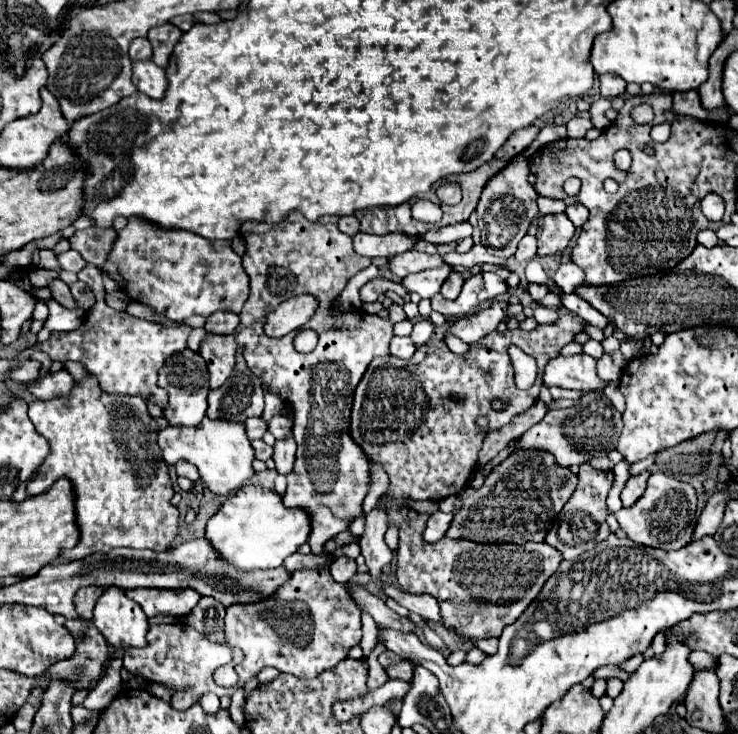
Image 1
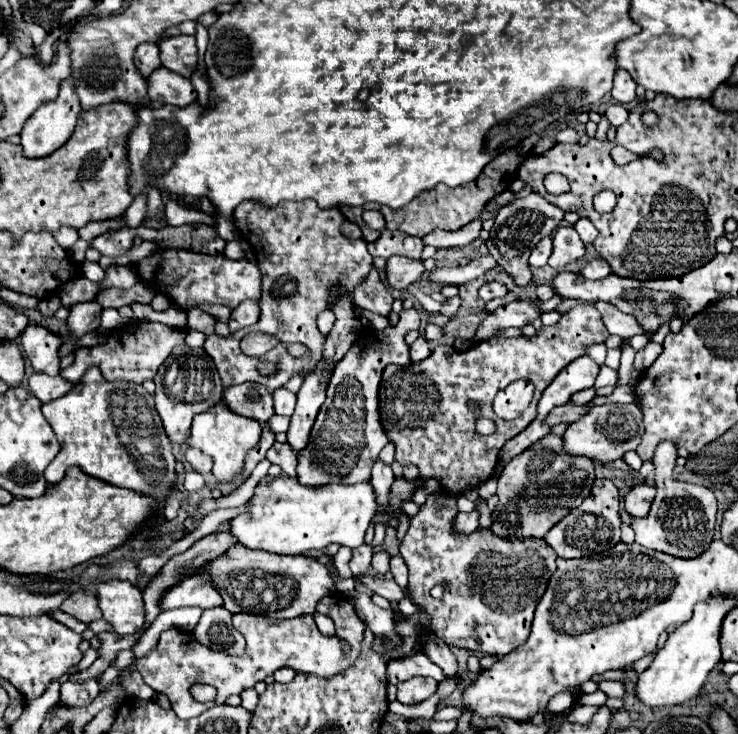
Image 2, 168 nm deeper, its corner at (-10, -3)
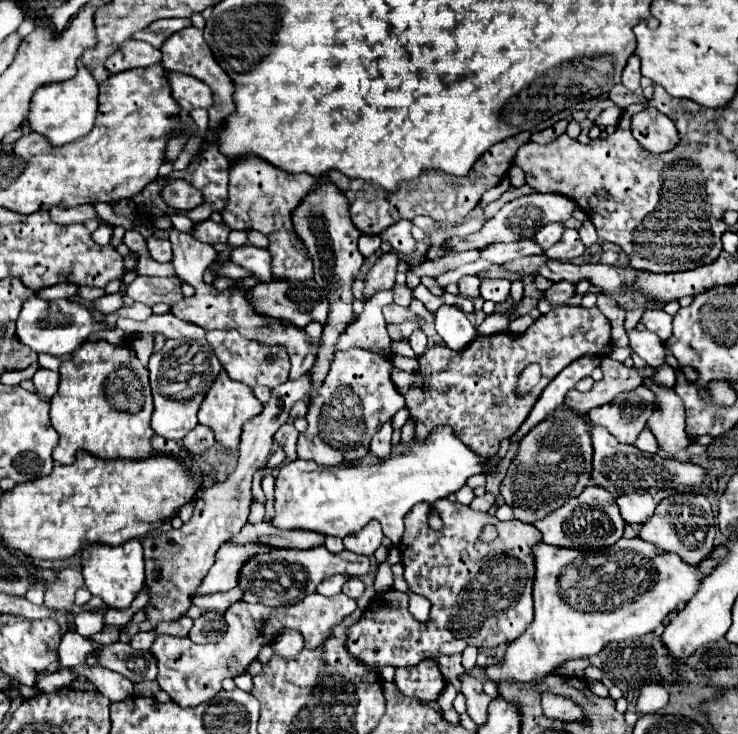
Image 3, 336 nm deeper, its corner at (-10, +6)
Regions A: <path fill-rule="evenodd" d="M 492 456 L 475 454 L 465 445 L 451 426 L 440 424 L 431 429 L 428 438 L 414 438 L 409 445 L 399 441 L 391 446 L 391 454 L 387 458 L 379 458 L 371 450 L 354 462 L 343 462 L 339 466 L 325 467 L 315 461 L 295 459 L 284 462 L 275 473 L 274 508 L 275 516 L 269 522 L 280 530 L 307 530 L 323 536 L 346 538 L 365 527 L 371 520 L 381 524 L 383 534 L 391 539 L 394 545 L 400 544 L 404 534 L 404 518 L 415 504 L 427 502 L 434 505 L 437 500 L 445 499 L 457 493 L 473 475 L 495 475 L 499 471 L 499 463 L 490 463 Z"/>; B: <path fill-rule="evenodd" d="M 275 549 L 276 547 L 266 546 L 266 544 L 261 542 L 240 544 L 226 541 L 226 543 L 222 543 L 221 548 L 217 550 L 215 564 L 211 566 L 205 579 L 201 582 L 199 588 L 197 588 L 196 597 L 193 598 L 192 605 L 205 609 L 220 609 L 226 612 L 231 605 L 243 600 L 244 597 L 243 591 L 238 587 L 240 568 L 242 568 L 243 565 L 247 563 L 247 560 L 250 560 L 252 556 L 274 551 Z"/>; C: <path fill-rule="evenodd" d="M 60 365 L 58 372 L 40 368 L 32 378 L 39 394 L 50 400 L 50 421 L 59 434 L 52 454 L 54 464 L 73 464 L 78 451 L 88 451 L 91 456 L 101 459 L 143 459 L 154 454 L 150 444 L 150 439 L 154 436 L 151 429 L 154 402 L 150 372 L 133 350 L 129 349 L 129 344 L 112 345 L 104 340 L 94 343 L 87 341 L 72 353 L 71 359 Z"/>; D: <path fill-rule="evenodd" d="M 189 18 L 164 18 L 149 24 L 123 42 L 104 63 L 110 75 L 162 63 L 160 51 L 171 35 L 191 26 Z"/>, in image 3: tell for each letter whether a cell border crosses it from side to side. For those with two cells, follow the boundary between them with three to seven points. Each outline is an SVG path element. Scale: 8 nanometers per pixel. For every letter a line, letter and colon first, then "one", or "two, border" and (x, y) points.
A: one
B: two, border (237, 586), (220, 592), (196, 595)
C: two, border (58, 372), (58, 387), (50, 400)
D: two, border (131, 38), (147, 42), (159, 50)

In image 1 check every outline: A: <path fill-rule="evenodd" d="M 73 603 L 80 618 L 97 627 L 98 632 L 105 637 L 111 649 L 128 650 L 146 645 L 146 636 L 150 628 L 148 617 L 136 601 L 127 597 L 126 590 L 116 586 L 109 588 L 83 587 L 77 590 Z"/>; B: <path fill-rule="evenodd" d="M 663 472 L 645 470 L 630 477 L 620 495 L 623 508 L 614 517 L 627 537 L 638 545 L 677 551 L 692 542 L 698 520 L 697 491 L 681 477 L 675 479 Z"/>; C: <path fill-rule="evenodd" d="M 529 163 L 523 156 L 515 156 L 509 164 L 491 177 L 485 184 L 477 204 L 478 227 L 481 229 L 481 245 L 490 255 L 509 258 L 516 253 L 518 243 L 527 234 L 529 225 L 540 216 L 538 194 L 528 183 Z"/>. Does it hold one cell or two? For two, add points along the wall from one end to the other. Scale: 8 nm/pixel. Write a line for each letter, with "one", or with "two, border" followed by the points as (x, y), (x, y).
A: two, border (104, 588), (95, 601), (89, 621)
B: two, border (651, 470), (642, 494), (628, 507), (623, 507)
C: one

